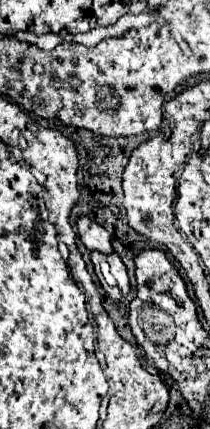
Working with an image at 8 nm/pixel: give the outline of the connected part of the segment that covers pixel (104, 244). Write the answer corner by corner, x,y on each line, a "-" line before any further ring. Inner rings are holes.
82,216
78,220
78,236
80,236
80,242
90,250
90,252
102,252
102,254
110,254
114,248
112,248
112,242
110,242
110,234
100,226
96,224
92,218
88,216

